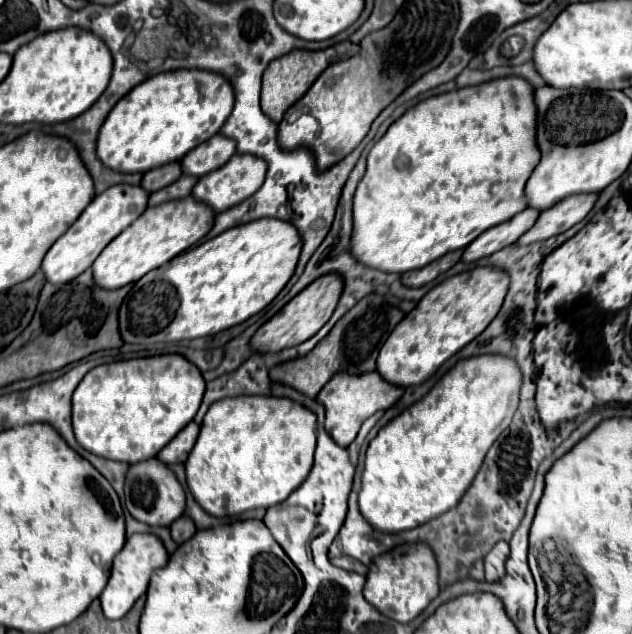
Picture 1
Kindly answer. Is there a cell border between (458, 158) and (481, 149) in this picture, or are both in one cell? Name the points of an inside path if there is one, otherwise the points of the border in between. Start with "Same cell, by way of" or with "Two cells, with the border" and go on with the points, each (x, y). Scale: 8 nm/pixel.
Same cell, by way of (470, 154)

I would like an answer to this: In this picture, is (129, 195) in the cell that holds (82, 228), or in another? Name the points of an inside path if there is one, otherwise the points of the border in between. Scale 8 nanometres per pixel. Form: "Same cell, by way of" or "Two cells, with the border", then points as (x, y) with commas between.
Same cell, by way of (110, 214), (121, 201), (129, 196)

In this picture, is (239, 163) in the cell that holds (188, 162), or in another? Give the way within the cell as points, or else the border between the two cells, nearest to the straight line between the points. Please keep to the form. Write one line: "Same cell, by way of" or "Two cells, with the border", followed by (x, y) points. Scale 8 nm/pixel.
Two cells, with the border (199, 177), (205, 176), (208, 172), (218, 170), (237, 153)

